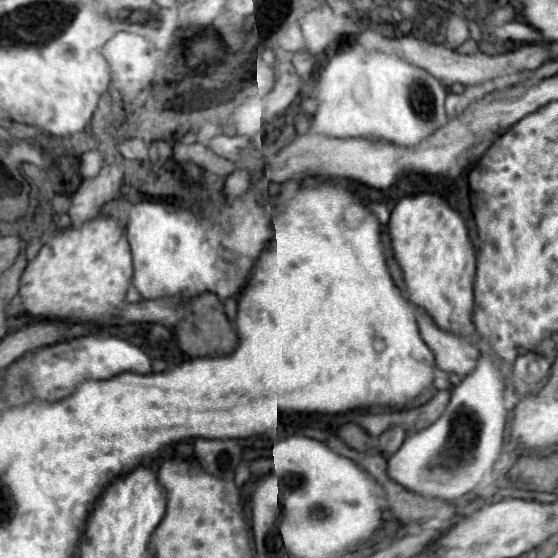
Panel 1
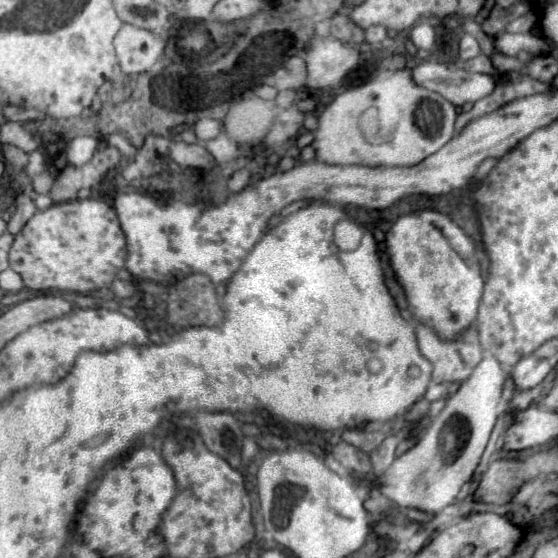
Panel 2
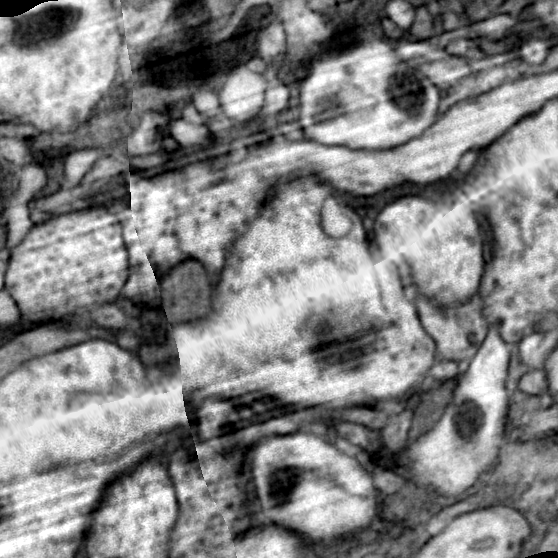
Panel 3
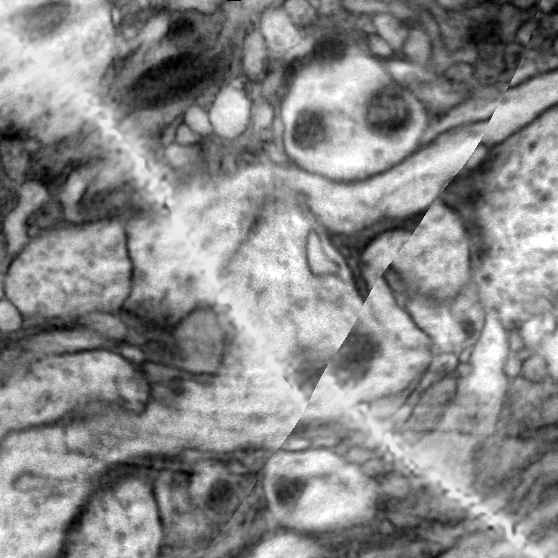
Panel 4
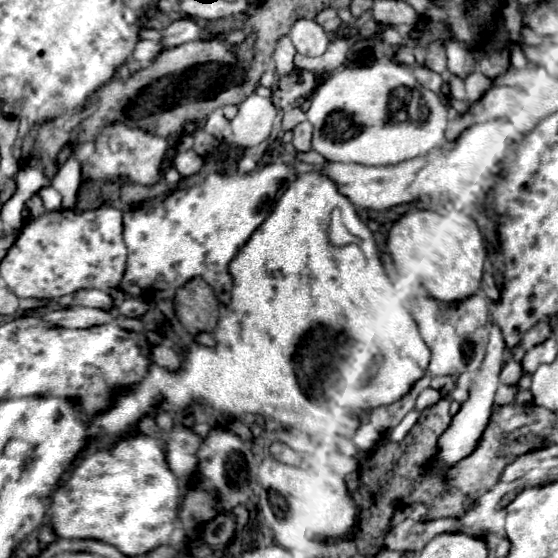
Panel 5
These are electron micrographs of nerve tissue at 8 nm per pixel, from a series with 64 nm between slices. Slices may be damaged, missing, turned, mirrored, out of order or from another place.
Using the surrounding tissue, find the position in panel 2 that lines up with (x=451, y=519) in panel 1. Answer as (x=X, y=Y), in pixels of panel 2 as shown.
(x=432, y=535)

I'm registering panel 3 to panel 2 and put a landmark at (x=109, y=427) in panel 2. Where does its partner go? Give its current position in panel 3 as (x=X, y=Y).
(x=120, y=448)

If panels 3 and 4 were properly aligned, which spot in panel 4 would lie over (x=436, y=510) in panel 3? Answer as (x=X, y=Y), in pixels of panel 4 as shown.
(x=451, y=524)

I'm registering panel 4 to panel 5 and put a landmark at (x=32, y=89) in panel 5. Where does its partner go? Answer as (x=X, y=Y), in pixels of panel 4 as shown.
(x=43, y=110)

